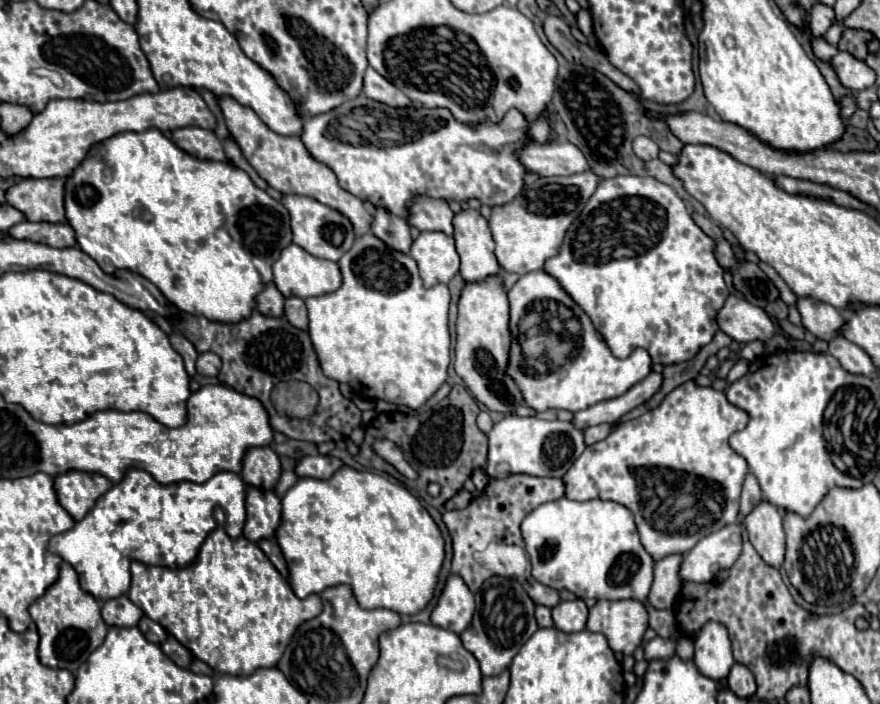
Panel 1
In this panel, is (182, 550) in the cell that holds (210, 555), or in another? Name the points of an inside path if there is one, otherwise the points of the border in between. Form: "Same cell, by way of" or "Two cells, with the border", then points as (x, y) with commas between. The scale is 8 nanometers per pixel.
Two cells, with the border (160, 566), (169, 567), (169, 569), (174, 570), (191, 566), (197, 560), (204, 540), (215, 529), (218, 529)

